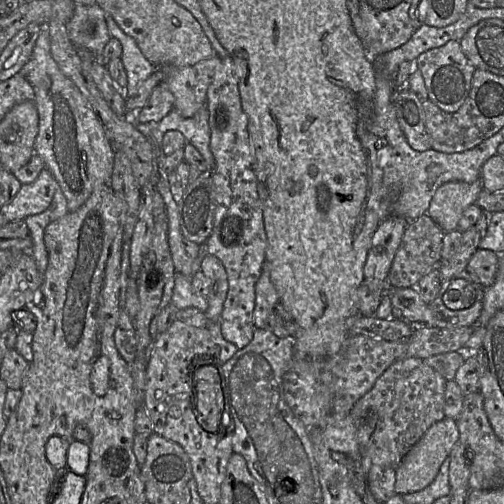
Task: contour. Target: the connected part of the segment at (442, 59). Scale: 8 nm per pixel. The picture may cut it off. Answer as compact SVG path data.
M451 40L441 47L423 52L417 57L415 67L422 73L428 92L427 99L445 112L456 112L469 93L475 70L462 52L460 41Z

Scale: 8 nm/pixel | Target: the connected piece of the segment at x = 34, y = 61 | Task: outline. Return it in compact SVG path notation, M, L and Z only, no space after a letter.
M41 28L32 55L24 65L21 74L32 86L35 94L35 105L39 116L39 131L35 141L35 153L38 154L53 178L59 184L66 200L68 211L80 208L90 197L95 188L111 185L114 166L114 152L107 140L101 124L89 107L78 87L59 69L51 55L49 31Z

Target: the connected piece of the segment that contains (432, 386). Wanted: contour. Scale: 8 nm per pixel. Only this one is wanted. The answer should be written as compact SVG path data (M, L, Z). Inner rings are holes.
M406 358L390 365L373 387L352 407L351 417L362 456L368 488L380 503L392 497L395 470L408 450L429 427L445 417L444 390L447 381L423 359Z

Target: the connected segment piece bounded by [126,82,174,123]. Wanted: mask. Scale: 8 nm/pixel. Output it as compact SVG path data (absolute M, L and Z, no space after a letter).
M160 82L152 91L146 105L139 110L127 113L134 122L158 122L173 109L174 95L164 82Z

